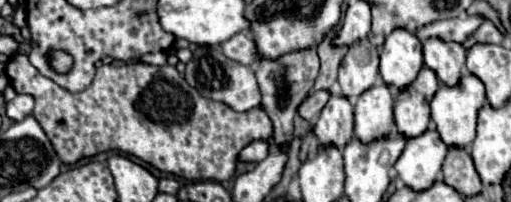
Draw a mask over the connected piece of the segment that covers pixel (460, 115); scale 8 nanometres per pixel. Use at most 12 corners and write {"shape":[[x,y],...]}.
{"shape":[[463,75],[457,87],[441,85],[431,119],[447,147],[467,149],[485,85]]}

